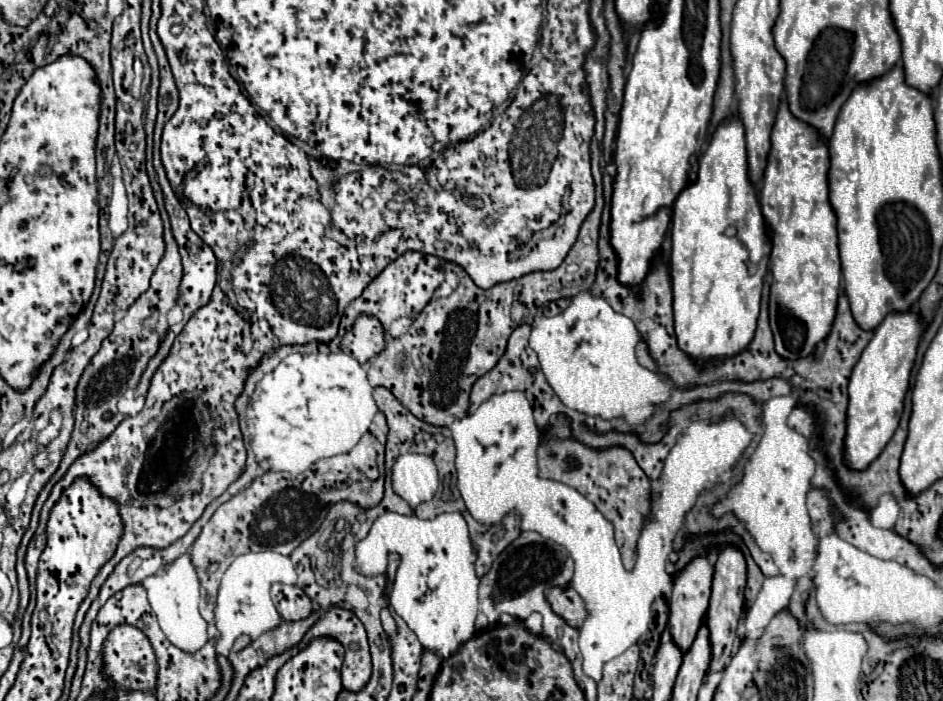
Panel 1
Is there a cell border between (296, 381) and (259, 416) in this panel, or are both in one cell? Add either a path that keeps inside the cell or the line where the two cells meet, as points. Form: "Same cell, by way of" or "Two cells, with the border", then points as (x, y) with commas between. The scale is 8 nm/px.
Same cell, by way of (275, 396)

